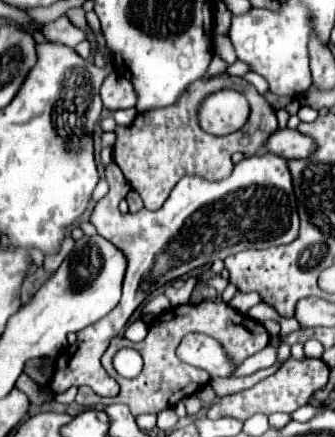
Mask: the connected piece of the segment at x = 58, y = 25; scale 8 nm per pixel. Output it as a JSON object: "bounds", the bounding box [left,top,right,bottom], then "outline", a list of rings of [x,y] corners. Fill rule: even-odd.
{"bounds":[40,16,86,48],"outline":[[[60,16],[58,20],[40,26],[40,32],[44,34],[46,40],[62,42],[62,44],[66,44],[66,46],[70,46],[70,48],[74,48],[78,42],[82,42],[82,40],[86,38],[86,34],[84,34],[80,28],[76,28],[76,26],[68,20],[68,16]]]}

